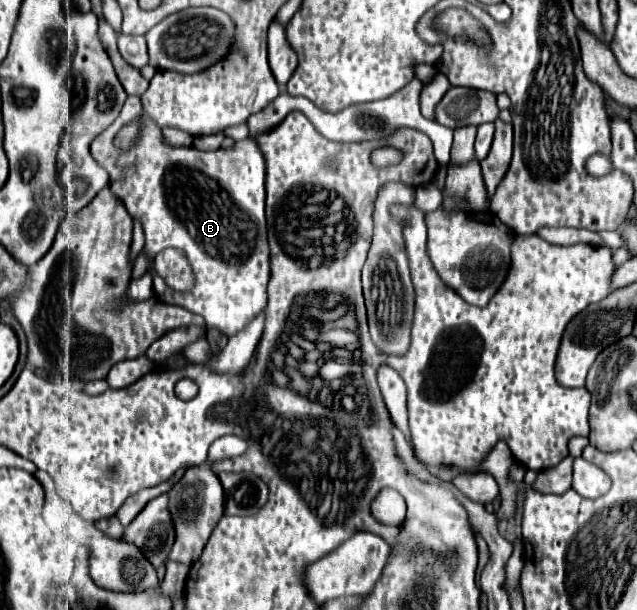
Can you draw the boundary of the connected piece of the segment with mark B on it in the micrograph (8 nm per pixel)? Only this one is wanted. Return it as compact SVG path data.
M127 97L125 105L123 105L123 109L121 109L121 115L113 121L113 125L111 125L109 129L105 129L105 131L93 141L93 145L91 145L91 155L93 155L93 159L109 173L109 189L111 189L111 193L113 193L115 197L119 197L119 199L125 203L129 215L131 215L133 219L137 219L137 221L143 225L143 231L145 231L145 249L143 249L143 251L145 251L145 255L159 255L163 249L169 249L169 247L173 247L173 249L183 249L185 255L187 255L187 261L189 261L191 271L193 271L193 277L195 277L193 287L191 287L189 291L183 291L183 293L181 293L181 291L175 291L175 289L167 287L167 283L161 281L159 275L153 275L153 289L155 289L155 295L157 295L163 303L179 305L179 307L183 307L183 309L187 309L187 311L191 311L191 313L201 315L201 317L205 319L207 327L213 327L213 329L217 329L217 331L221 331L223 335L231 337L231 335L235 335L237 331L241 331L241 329L243 329L259 311L263 311L265 305L267 305L269 247L267 247L267 229L265 229L265 157L263 157L259 145L257 145L253 139L237 141L231 149L219 149L219 151L215 151L215 153L203 153L203 151L199 151L199 149L195 149L195 147L175 147L175 145L169 145L169 143L163 143L163 141L141 141L141 143L139 143L137 147L132 148L132 150L118 150L113 143L117 131L119 131L125 123L133 121L135 117L139 117L141 113L143 113L141 99L139 99L139 97Z

